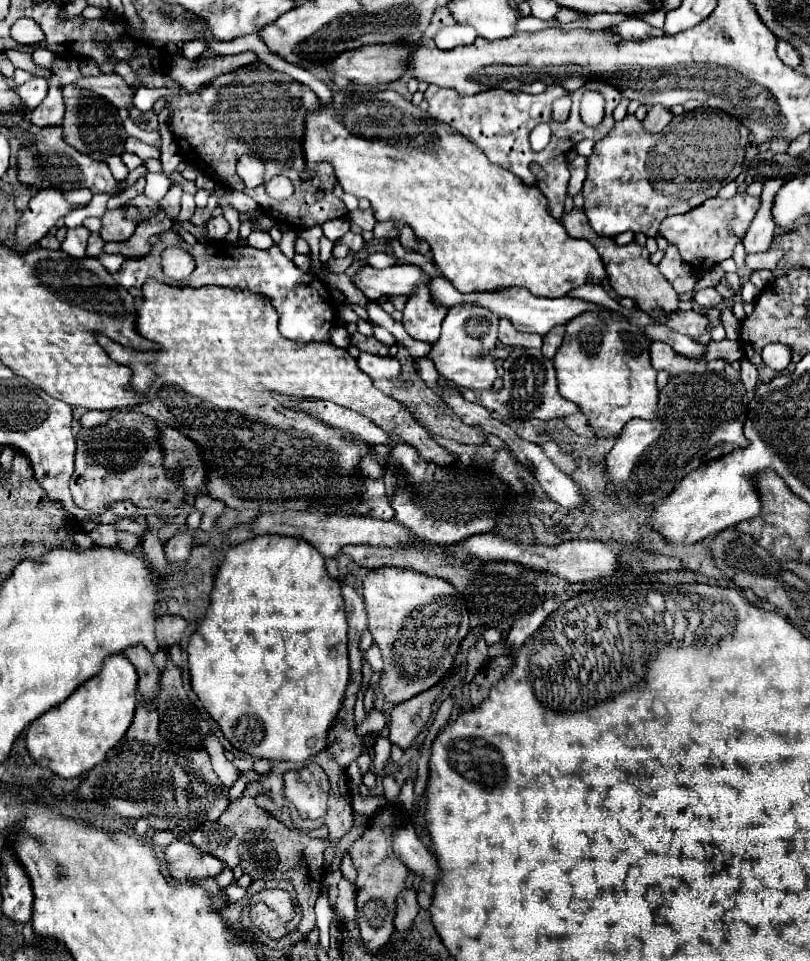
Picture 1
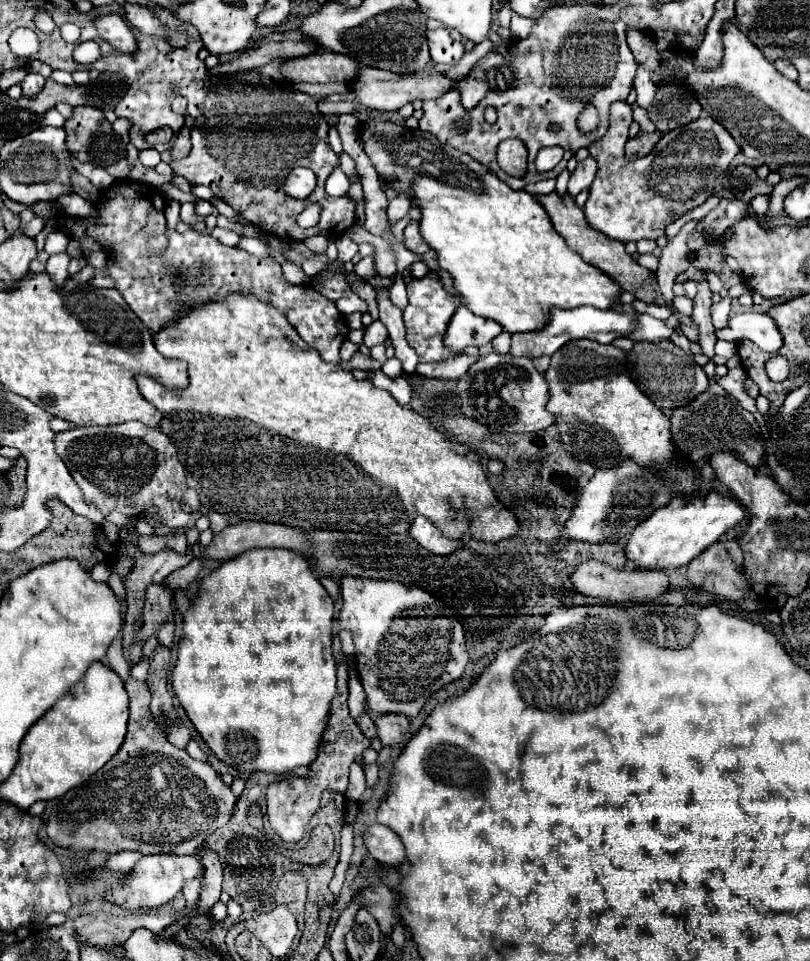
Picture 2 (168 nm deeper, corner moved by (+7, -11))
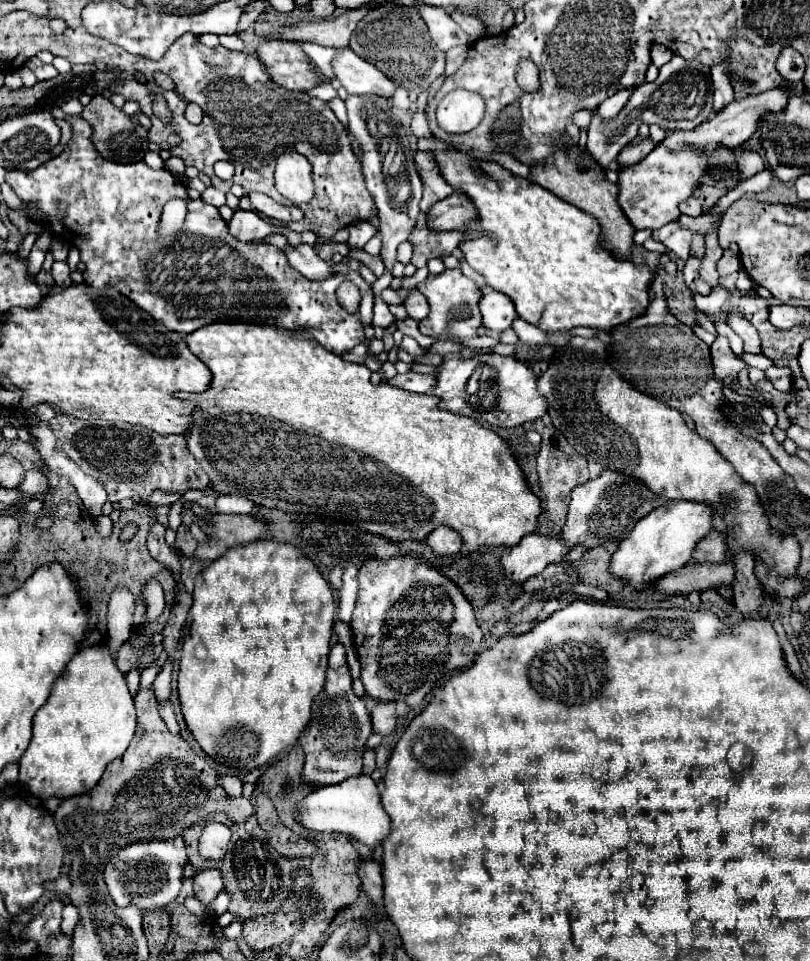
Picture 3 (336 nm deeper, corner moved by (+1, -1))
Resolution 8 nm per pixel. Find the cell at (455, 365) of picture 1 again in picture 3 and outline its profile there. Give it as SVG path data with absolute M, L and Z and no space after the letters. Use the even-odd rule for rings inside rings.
M489 290L487 294L483 294L479 308L483 314L483 326L491 332L507 330L511 326L511 322L517 318L511 298L501 292L495 292L495 290Z

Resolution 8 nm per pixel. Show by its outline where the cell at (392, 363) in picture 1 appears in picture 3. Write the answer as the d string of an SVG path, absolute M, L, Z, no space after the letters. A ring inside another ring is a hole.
M409 370L405 374L397 374L397 376L389 378L387 384L395 386L395 388L409 390L409 392L431 394L431 390L435 388L435 374L417 374L417 372Z

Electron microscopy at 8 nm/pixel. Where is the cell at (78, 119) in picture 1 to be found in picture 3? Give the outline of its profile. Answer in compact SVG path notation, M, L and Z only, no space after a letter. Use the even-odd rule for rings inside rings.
M93 96L91 102L83 108L81 116L93 126L93 142L99 150L99 154L103 154L105 158L113 160L113 162L139 162L143 160L143 154L149 148L149 138L147 138L147 128L143 128L141 124L133 124L131 118L117 106L113 106L113 102L107 96Z

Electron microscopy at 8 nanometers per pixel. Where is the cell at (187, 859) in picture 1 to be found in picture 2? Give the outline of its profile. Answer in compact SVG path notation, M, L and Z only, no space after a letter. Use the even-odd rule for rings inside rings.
M153 854L153 856L141 856L141 860L131 870L131 880L123 886L113 886L113 890L107 894L107 900L127 908L157 908L161 904L167 904L175 898L177 892L183 890L183 886L191 880L203 880L205 868L201 860L195 854L189 856L175 856L175 854Z

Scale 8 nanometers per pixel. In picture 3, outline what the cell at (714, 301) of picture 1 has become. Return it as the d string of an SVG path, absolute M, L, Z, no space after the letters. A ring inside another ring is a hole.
M729 314L727 324L743 338L747 352L761 354L761 338L759 338L759 332L741 314Z

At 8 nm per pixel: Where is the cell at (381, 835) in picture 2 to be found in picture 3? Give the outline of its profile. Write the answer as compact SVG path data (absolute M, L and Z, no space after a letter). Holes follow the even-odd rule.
M371 776L347 778L341 784L323 786L319 790L307 794L297 804L295 820L313 832L341 832L341 834L353 836L369 848L375 848L377 844L381 844L381 840L387 838L387 834L391 830L389 816L381 806L379 790L377 790L375 782L371 780Z

